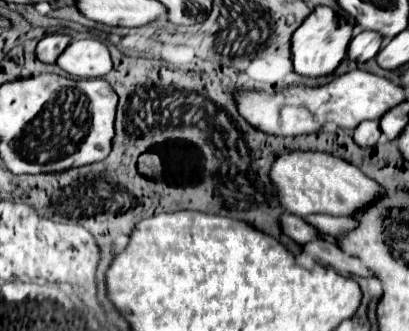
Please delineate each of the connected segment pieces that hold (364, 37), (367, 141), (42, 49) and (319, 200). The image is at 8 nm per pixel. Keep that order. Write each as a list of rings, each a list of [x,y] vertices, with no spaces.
[[[360,32],[354,36],[352,44],[348,46],[348,58],[354,62],[366,62],[374,58],[382,48],[382,38],[376,32]]]
[[[366,120],[354,128],[354,140],[358,146],[374,146],[380,136],[380,126],[378,122]]]
[[[48,34],[46,38],[40,40],[40,44],[36,48],[36,56],[44,64],[54,64],[56,58],[66,50],[68,44],[70,44],[68,34]]]
[[[292,150],[280,154],[270,170],[270,180],[274,184],[276,198],[284,210],[296,216],[308,214],[330,214],[330,216],[348,216],[360,212],[374,198],[382,194],[382,186],[368,176],[364,176],[356,166],[344,162],[326,152],[312,150]]]

